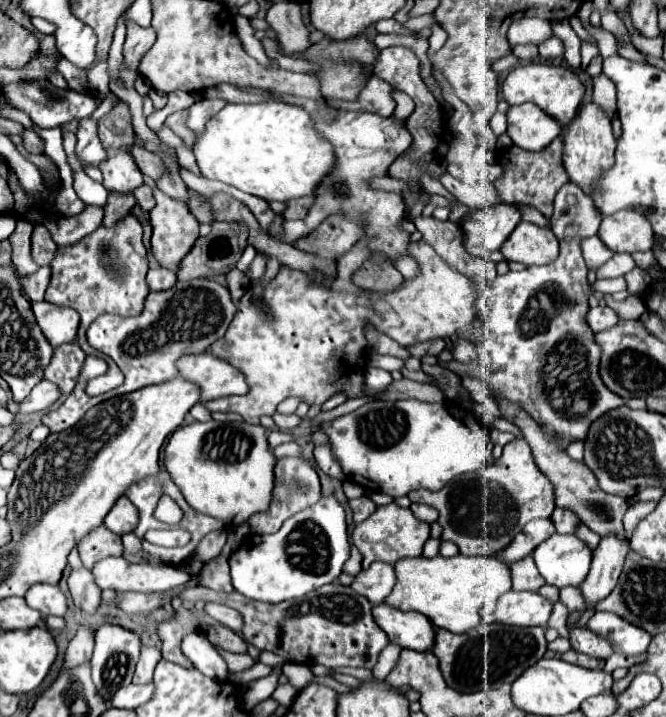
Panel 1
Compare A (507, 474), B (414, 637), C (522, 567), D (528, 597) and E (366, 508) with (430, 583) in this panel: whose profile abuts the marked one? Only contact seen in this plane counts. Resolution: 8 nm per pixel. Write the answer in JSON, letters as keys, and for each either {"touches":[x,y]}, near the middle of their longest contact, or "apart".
{"A":{"touches":[476,555]},"B":{"touches":[411,610]},"C":{"touches":[510,576]},"D":{"touches":[497,604]},"E":"apart"}

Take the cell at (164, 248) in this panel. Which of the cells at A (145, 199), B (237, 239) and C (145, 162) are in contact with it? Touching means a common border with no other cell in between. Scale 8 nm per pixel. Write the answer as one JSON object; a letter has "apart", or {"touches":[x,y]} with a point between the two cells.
{"A":{"touches":[152,195]},"B":{"touches":[186,254]},"C":{"touches":[150,178]}}

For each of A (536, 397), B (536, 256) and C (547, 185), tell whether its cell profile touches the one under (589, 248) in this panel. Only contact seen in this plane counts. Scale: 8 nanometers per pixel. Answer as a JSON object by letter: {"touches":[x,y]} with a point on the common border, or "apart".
{"A":{"touches":[581,250]},"B":"apart","C":"apart"}

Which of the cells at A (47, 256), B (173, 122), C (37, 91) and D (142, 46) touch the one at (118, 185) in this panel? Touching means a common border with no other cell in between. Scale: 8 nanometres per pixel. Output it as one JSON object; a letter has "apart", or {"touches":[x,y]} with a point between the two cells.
{"A":"apart","B":"apart","C":"apart","D":"apart"}

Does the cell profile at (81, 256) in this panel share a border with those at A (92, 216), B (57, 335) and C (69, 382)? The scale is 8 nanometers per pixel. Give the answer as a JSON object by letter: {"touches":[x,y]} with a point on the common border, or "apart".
{"A":{"touches":[80,239]},"B":{"touches":[70,308]},"C":{"touches":[80,347]}}

